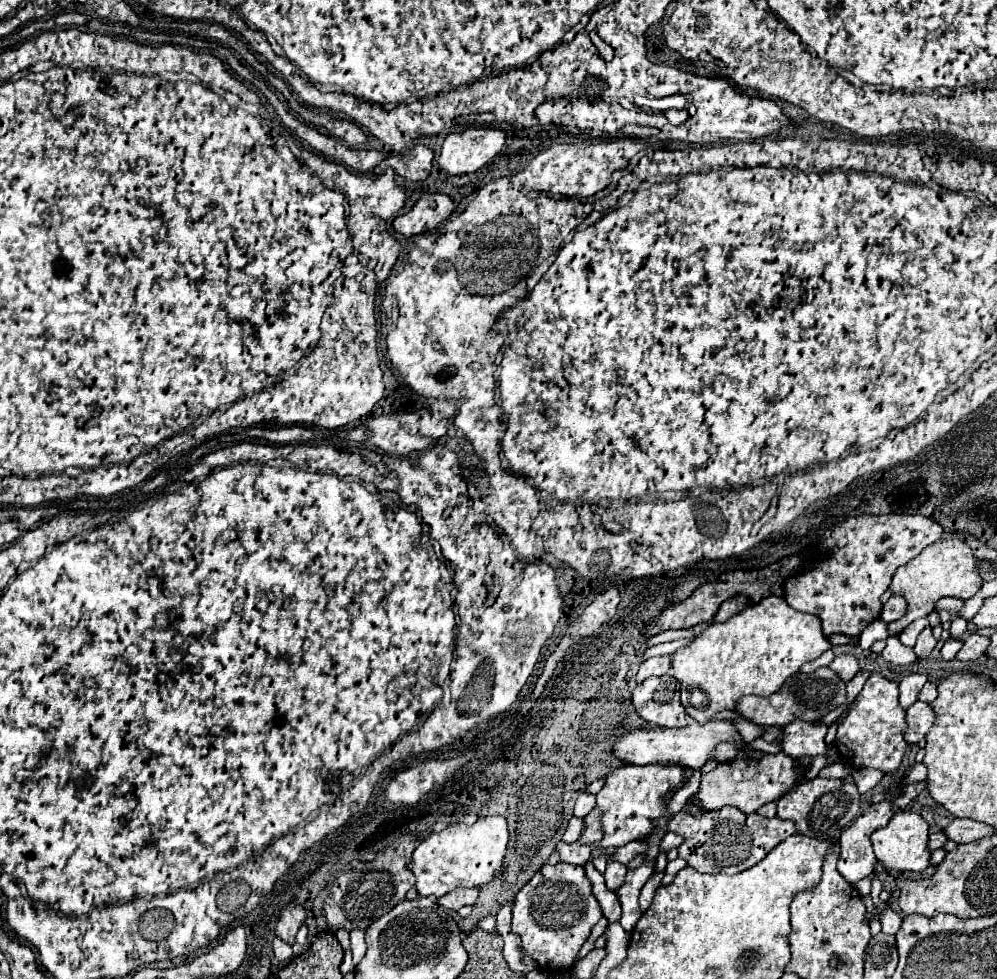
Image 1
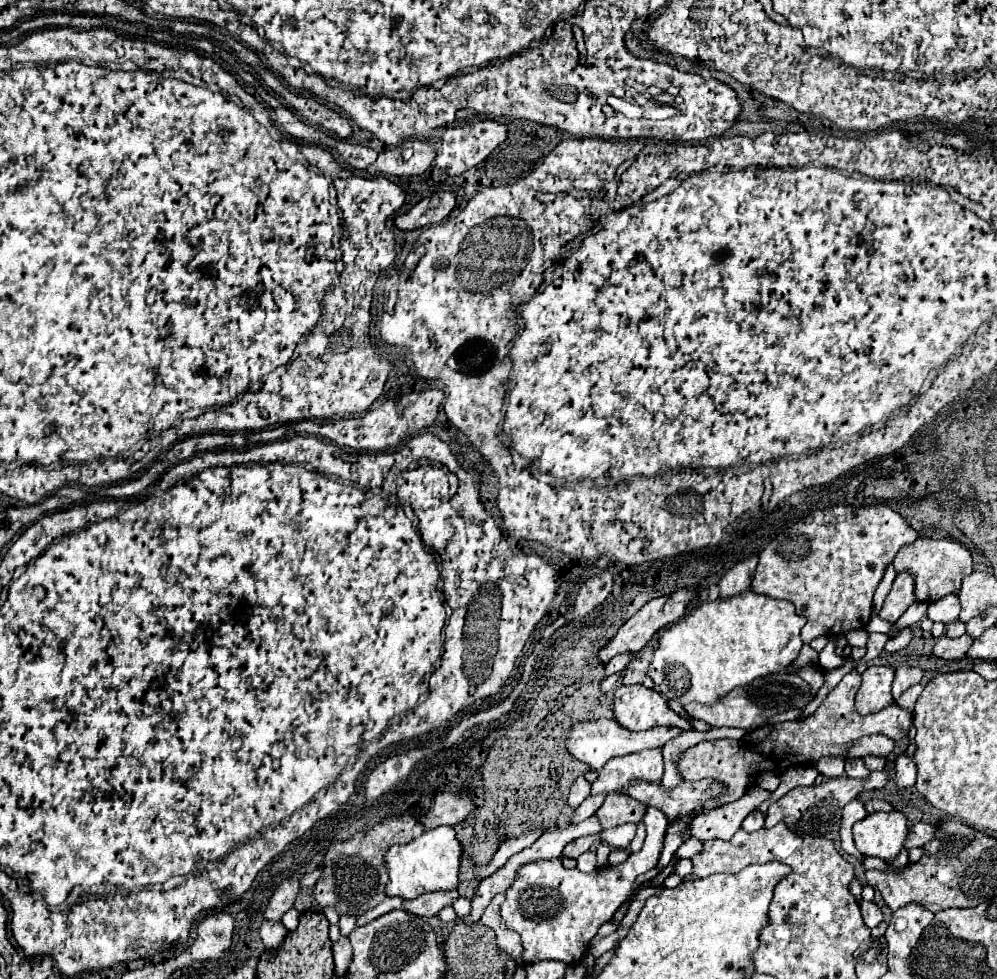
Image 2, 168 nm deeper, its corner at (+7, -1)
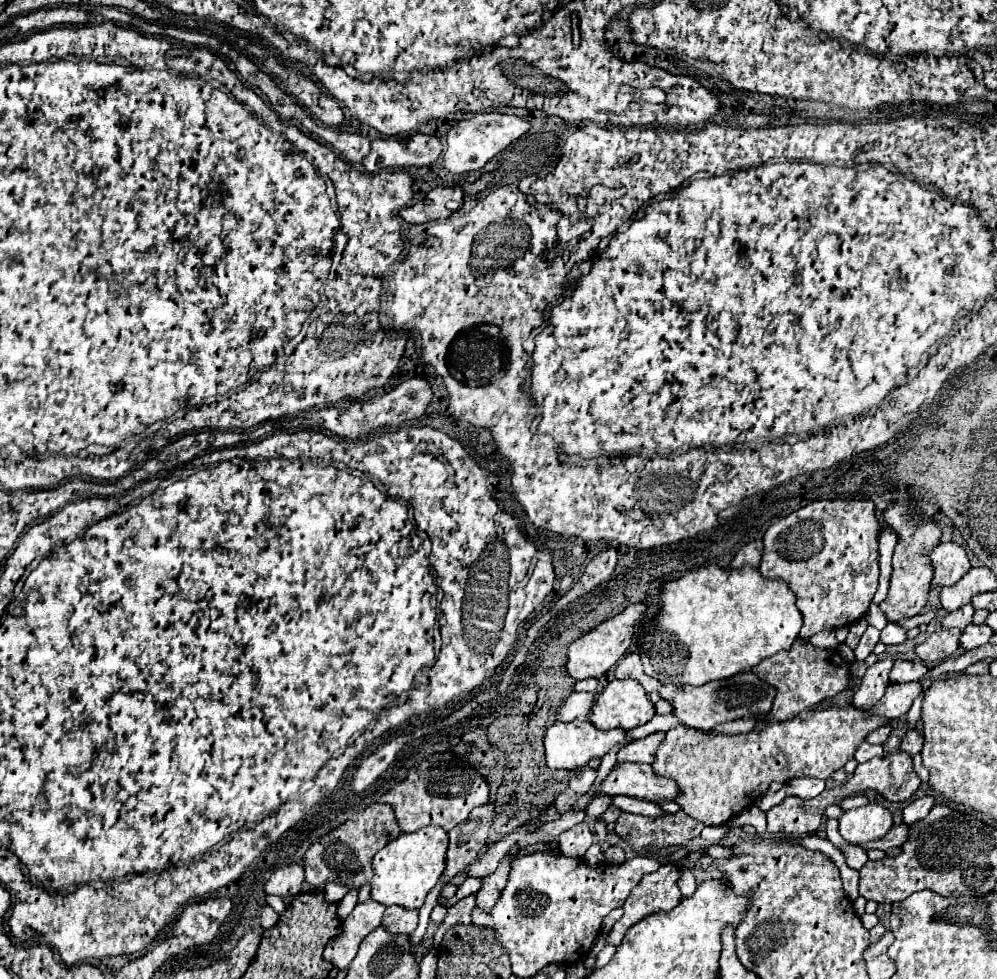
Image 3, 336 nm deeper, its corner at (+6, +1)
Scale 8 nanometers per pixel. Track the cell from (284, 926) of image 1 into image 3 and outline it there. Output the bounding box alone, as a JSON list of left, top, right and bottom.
[265,864,305,898]

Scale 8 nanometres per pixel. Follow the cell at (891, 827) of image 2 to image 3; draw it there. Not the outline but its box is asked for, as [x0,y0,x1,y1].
[839,804,893,844]

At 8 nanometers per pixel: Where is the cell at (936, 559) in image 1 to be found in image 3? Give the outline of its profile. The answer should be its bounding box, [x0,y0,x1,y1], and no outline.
[929,542,971,590]

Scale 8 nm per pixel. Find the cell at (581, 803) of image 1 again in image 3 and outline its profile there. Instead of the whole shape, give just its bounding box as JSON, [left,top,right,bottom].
[569,768,597,794]

